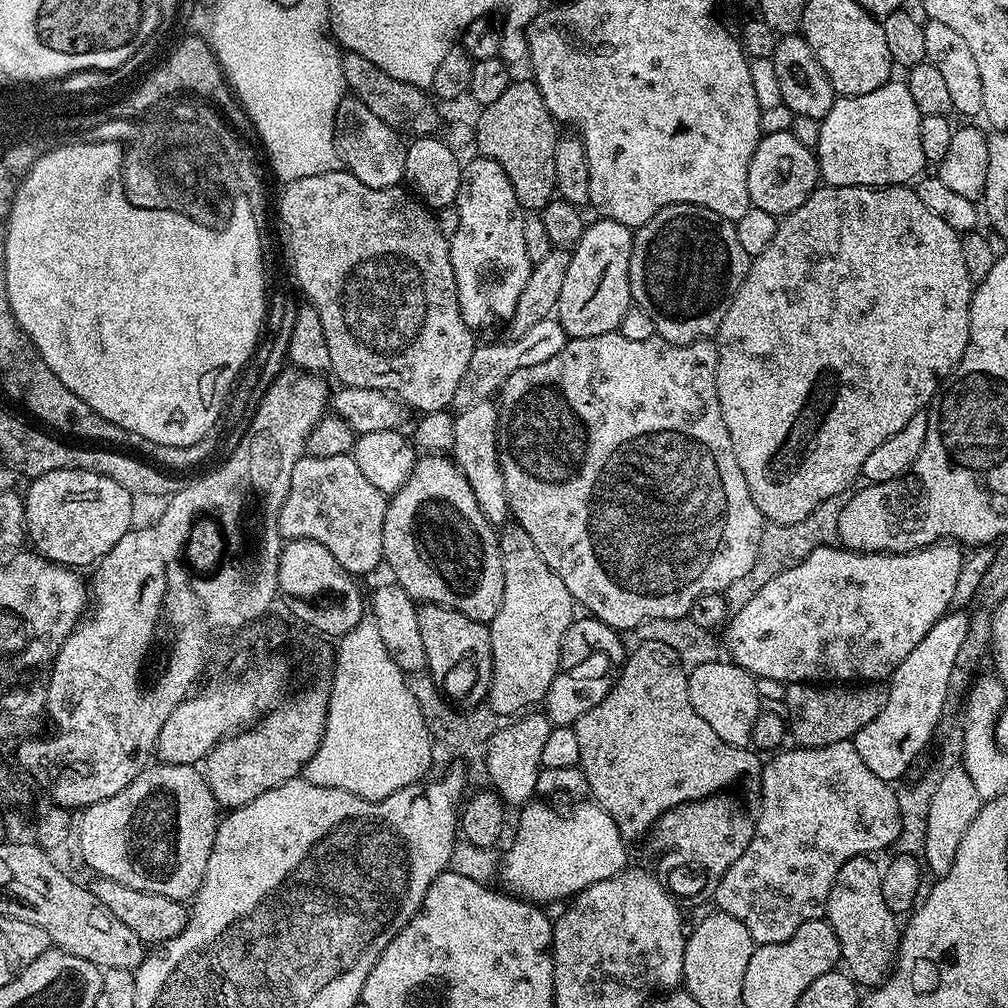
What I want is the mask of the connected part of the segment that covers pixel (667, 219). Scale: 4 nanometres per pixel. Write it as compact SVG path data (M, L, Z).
M693 204L666 206L635 229L630 290L635 307L654 318L656 336L671 344L694 344L719 333L722 318L748 273L750 258L738 243L733 221Z

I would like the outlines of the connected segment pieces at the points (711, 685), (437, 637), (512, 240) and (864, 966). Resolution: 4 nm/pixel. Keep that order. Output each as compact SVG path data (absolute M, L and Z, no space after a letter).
M717 658L695 665L688 674L690 706L694 706L698 718L710 725L710 730L730 742L730 746L745 747L751 741L754 722L762 711L762 701L756 685L757 677L748 673L745 668L733 664L731 659Z
M420 604L417 607L418 630L422 633L422 646L426 650L427 675L431 676L437 688L453 705L480 706L487 701L488 688L492 685L492 651L490 650L490 634L488 624L478 622L474 618L466 618L458 610L450 610L437 604Z
M477 155L475 159L463 165L461 188L455 201L460 215L458 234L450 237L448 249L454 266L460 313L466 326L473 333L481 334L495 324L503 325L514 314L514 306L518 306L518 297L522 294L522 286L526 286L530 278L533 263L530 254L526 254L526 242L522 235L526 210L518 202L514 186L510 186L510 178L506 178L506 170L485 156Z
M855 856L850 858L838 870L838 878L834 886L830 886L830 898L824 907L824 916L832 925L834 934L838 938L840 947L840 959L849 976L853 978L861 989L871 990L884 983L888 979L896 962L896 951L900 949L900 934L902 931L901 921L898 916L886 906L882 896L882 868L876 865L875 859L868 856Z

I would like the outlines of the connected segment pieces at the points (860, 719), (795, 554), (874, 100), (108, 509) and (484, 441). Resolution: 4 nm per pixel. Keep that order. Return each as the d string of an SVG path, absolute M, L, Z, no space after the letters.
M801 682L788 685L788 693L784 695L782 704L783 707L788 707L786 724L790 729L791 739L793 736L796 739L793 741L802 748L821 748L830 746L834 742L851 740L858 734L858 730L862 730L862 726L866 726L870 722L874 722L874 718L878 718L882 706L886 706L887 697L887 687L880 682L864 682L859 686L821 686L816 682Z
M844 494L831 496L817 508L810 510L810 514L802 518L802 522L765 523L764 533L758 542L758 558L754 558L754 566L750 566L750 571L742 578L738 578L738 582L730 582L730 586L722 594L728 603L729 613L735 614L742 610L742 606L749 604L750 598L754 598L754 594L758 594L758 590L762 590L762 586L766 586L770 578L798 566L798 562L802 562L814 550L831 545L837 539L838 518L842 514L842 506L846 506L847 501L848 496Z
M896 78L878 86L878 90L870 90L870 94L837 95L830 110L819 121L820 133L814 147L821 181L829 188L911 185L926 168L920 118L920 111L918 106L914 106L914 98L910 98L907 83L900 81L899 84Z
M75 468L74 470L50 470L50 474L42 474L31 481L28 492L23 493L25 506L25 526L27 539L32 540L31 547L39 555L62 564L65 568L77 570L87 569L95 565L107 552L118 546L118 538L132 531L132 503L134 497L118 482L110 482L102 474L94 474L90 470Z
M491 399L471 406L465 412L459 412L454 418L454 434L452 435L451 459L455 460L466 482L470 482L470 490L474 490L474 498L478 498L478 510L494 526L509 523L508 499L506 498L506 482L500 469L500 451L498 450L498 414L499 407Z

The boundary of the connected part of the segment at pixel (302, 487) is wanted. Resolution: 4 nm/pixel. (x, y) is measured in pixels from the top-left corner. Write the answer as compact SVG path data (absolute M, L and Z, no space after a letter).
M305 454L294 466L294 474L290 474L290 490L276 521L285 541L322 542L345 572L359 578L381 567L382 524L386 522L388 501L386 493L362 475L351 455L318 458Z

